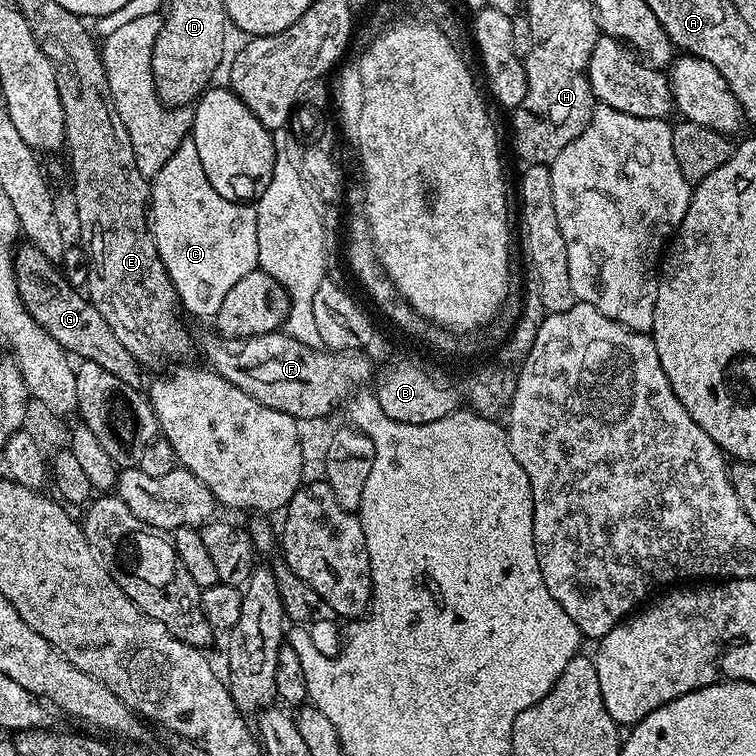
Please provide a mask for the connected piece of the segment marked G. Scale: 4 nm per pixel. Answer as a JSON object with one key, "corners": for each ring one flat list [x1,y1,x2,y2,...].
{"corners":[[24,242,15,249,12,257,16,285,20,301,28,307,28,313,58,342,65,352,80,360,98,362,102,370,122,378,132,388,140,388,142,365,118,342,117,335,110,328,106,319,92,305,92,301,83,291,71,286,57,270,53,261,48,260,42,250,36,249,29,242]]}

